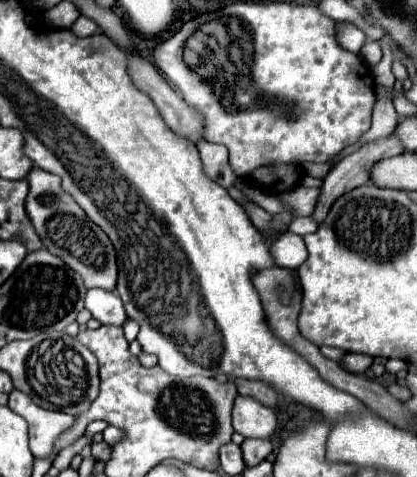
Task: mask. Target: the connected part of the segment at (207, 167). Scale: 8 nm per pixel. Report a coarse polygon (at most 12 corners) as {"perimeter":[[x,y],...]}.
{"perimeter":[[199,141],[205,175],[225,189],[237,175],[227,147]]}

